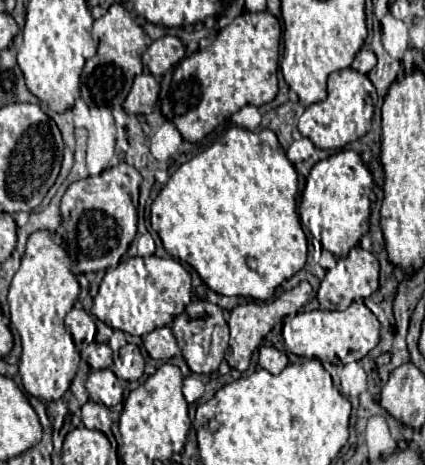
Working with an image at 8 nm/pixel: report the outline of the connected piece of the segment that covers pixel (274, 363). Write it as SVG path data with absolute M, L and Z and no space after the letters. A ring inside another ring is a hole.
M263 345L259 349L259 367L267 369L273 375L279 375L287 367L287 355L273 345Z

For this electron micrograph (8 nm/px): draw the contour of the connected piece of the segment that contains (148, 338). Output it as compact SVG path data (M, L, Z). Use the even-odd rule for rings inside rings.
M161 327L161 329L147 333L143 337L143 345L155 361L169 361L171 357L175 357L179 353L177 341L175 341L169 327Z

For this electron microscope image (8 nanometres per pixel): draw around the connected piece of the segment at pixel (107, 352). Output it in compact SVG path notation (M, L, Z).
M105 343L90 344L91 353L88 358L90 367L94 370L110 367L113 363L113 352Z

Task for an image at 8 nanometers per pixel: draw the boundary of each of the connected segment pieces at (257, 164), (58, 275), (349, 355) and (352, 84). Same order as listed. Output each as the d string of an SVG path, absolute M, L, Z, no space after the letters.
M233 125L225 135L221 135L209 149L205 149L203 153L195 155L191 161L183 163L165 183L165 187L159 191L159 195L155 197L153 205L151 205L151 227L159 233L165 251L179 259L189 263L199 275L201 279L207 283L209 289L213 289L219 295L241 295L241 297L253 297L259 301L267 301L273 297L275 289L289 277L293 277L299 269L303 269L305 259L307 259L307 237L301 229L301 221L297 215L297 171L291 165L291 161L285 155L285 149L281 147L279 151L279 141L277 135L271 129L259 129L259 131L249 131L249 129L241 129L237 125Z
M47 229L33 231L27 239L27 251L9 287L11 323L21 335L23 353L19 361L19 375L29 395L43 401L59 399L71 385L77 373L80 354L75 349L71 333L67 333L63 319L71 311L79 297L79 281L71 271L71 257L55 241L55 235Z
M355 301L345 311L317 309L297 313L283 329L283 337L285 351L291 351L299 357L315 357L320 361L328 360L334 365L345 365L363 359L379 343L379 321L363 301Z
M341 69L329 75L327 83L327 99L313 103L299 117L299 131L303 137L311 139L319 149L339 149L359 137L363 137L371 129L371 119L375 111L377 93L367 75L357 73L353 69Z

